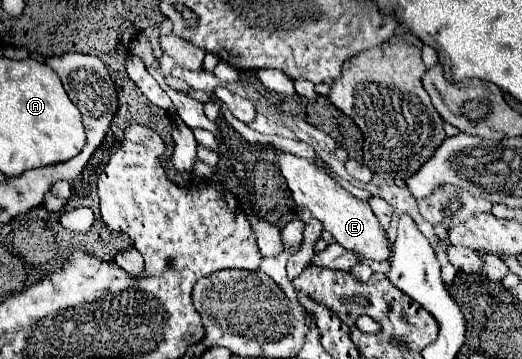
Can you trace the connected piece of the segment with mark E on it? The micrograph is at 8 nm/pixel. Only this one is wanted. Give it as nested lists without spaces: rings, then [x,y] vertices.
[[[277,150],[277,164],[281,168],[283,178],[287,180],[287,186],[293,194],[293,200],[297,206],[309,210],[317,220],[323,222],[323,228],[333,234],[335,242],[339,242],[343,248],[361,254],[363,258],[371,260],[389,260],[389,240],[385,230],[381,228],[379,220],[371,212],[369,204],[349,194],[345,188],[341,188],[327,172],[323,172],[317,164],[313,164],[307,158]]]

